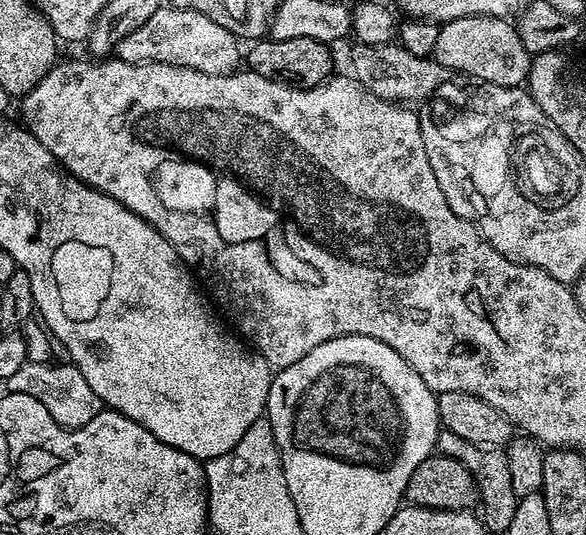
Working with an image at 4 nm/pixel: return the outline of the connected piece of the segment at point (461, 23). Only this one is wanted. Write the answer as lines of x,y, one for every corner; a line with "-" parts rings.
461,17
445,22
438,30
433,60
443,70
455,69
487,85
521,86
530,76
532,55
524,47
517,28
500,17

